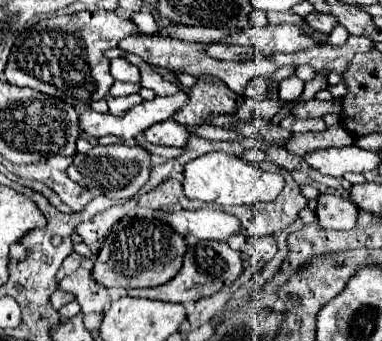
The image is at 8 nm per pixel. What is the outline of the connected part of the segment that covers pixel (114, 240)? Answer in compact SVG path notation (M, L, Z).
M139 217L123 219L105 239L105 245L97 253L95 267L91 273L93 279L103 287L123 287L123 289L159 287L179 273L185 249L187 249L185 239L179 237L179 233L175 233L171 225L167 225L165 221Z

